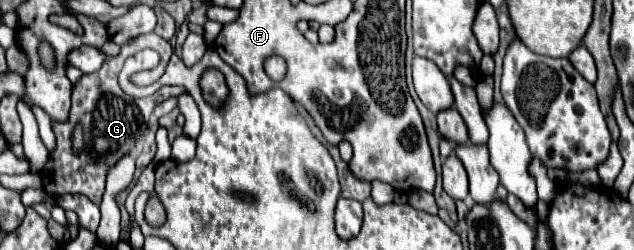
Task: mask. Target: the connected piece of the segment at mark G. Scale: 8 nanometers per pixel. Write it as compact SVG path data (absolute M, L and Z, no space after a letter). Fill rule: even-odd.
M156 33L140 35L140 37L130 39L126 45L122 45L122 51L118 57L108 59L96 73L84 75L78 79L78 83L72 85L70 121L52 123L52 129L56 135L56 149L50 153L50 159L40 173L44 191L48 195L62 197L66 193L82 193L90 201L100 203L108 167L112 167L124 153L128 153L134 147L134 143L142 137L142 131L144 131L144 127L148 127L146 123L148 123L154 107L162 99L178 97L180 93L184 93L184 87L162 87L150 97L134 99L118 87L118 73L126 61L126 57L130 57L142 49L154 49L154 51L160 51L160 55L172 55L172 47L166 39L158 37ZM76 123L82 123L84 141L86 141L86 147L78 157L72 155L72 143L70 143L70 133Z

